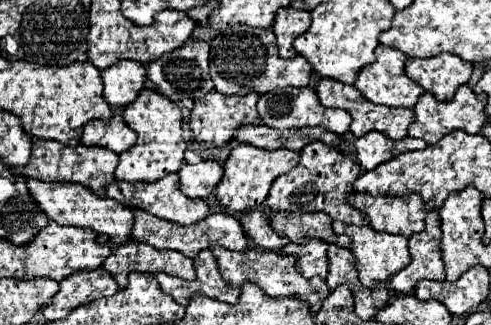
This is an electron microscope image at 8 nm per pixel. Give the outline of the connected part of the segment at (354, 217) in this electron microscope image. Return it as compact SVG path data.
M310 142L300 152L300 162L290 174L282 174L278 182L270 188L268 194L268 208L270 210L290 210L290 212L326 212L332 220L340 220L346 224L368 224L366 214L356 210L346 202L346 187L351 187L360 175L360 166L346 158L334 146L324 142Z

